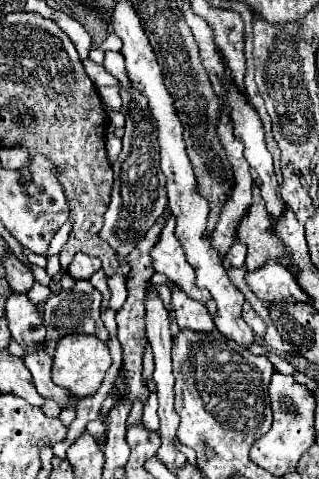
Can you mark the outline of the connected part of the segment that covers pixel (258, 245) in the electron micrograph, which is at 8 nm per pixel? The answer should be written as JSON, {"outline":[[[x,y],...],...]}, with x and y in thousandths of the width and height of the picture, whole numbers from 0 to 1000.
{"outline":[[[803,386],[790,399],[790,432],[777,436],[777,445],[765,445],[765,457],[752,457],[752,474],[740,478],[740,503],[771,507],[777,516],[771,557],[784,566],[821,557],[840,537],[859,537],[890,553],[909,549],[884,507],[853,491],[853,457]]]}

